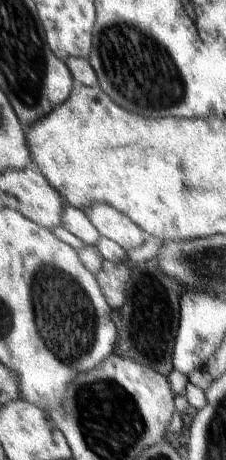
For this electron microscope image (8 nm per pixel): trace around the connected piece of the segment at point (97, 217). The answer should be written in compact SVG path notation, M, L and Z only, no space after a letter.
M94 202L92 206L88 206L85 213L101 236L110 238L124 250L134 250L146 244L145 231L113 206Z

